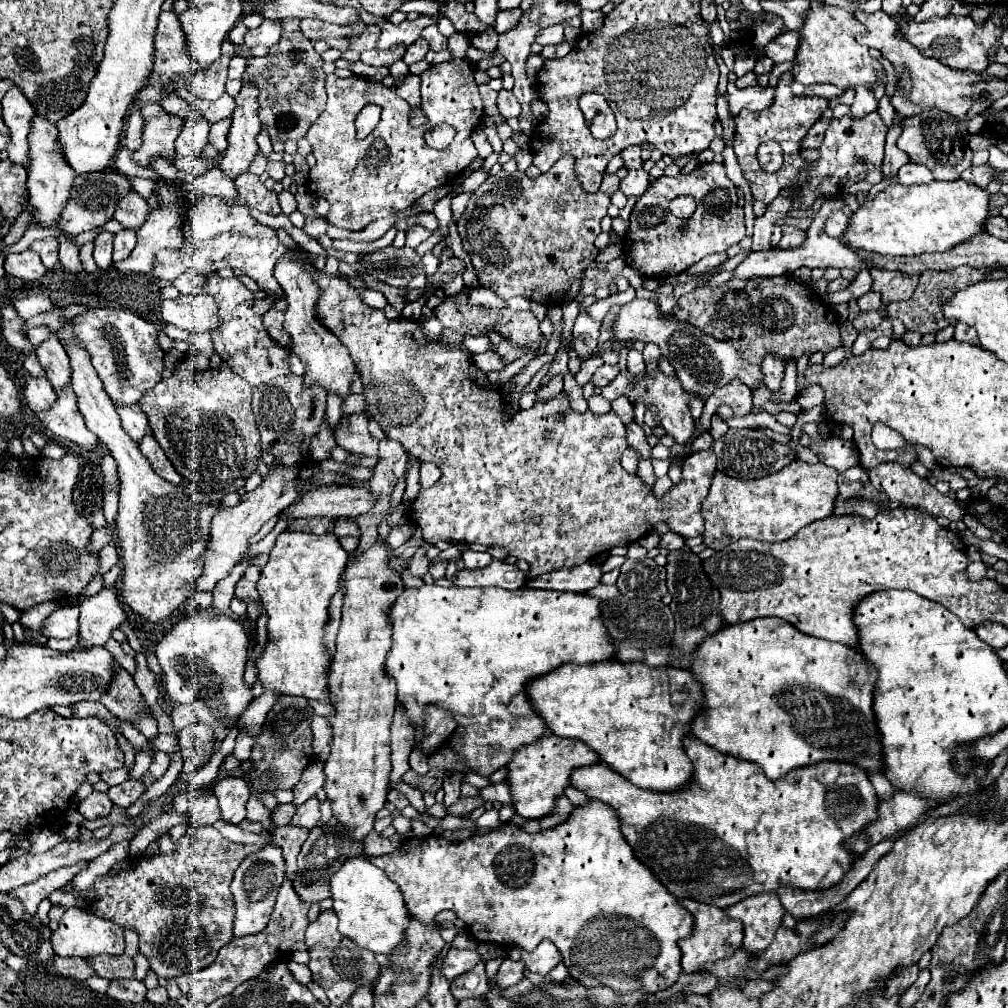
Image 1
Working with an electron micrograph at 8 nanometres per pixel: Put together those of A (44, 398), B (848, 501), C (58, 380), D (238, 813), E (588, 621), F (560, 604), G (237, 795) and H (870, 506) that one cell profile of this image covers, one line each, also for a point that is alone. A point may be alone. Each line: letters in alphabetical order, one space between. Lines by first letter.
A
B H
C
D G
E F

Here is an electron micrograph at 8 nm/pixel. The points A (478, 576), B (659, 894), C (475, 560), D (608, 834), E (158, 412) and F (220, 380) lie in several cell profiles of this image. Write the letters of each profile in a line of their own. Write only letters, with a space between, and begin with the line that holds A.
A
B D
C
E F

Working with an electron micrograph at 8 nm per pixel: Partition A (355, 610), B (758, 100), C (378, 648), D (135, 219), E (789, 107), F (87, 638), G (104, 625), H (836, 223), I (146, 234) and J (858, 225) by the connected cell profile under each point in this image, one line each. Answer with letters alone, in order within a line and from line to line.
A C
B
D
E
F G
H
I
J

